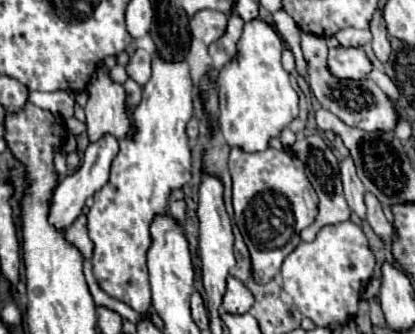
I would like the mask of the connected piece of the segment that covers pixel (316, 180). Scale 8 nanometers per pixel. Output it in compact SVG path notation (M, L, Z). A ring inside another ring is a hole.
M308 136L308 138L296 140L290 150L294 152L294 156L296 156L298 160L304 162L304 166L306 166L306 176L308 176L308 180L312 182L312 186L314 186L318 198L320 198L320 206L318 206L320 212L318 212L316 222L300 232L300 238L302 238L304 242L310 242L310 240L316 238L318 230L320 230L324 224L338 224L338 222L348 220L348 218L350 218L350 208L348 208L348 204L346 204L346 200L344 200L344 196L342 196L342 180L340 180L340 176L338 176L338 160L336 160L334 152L330 150L330 146L328 146L320 136Z

